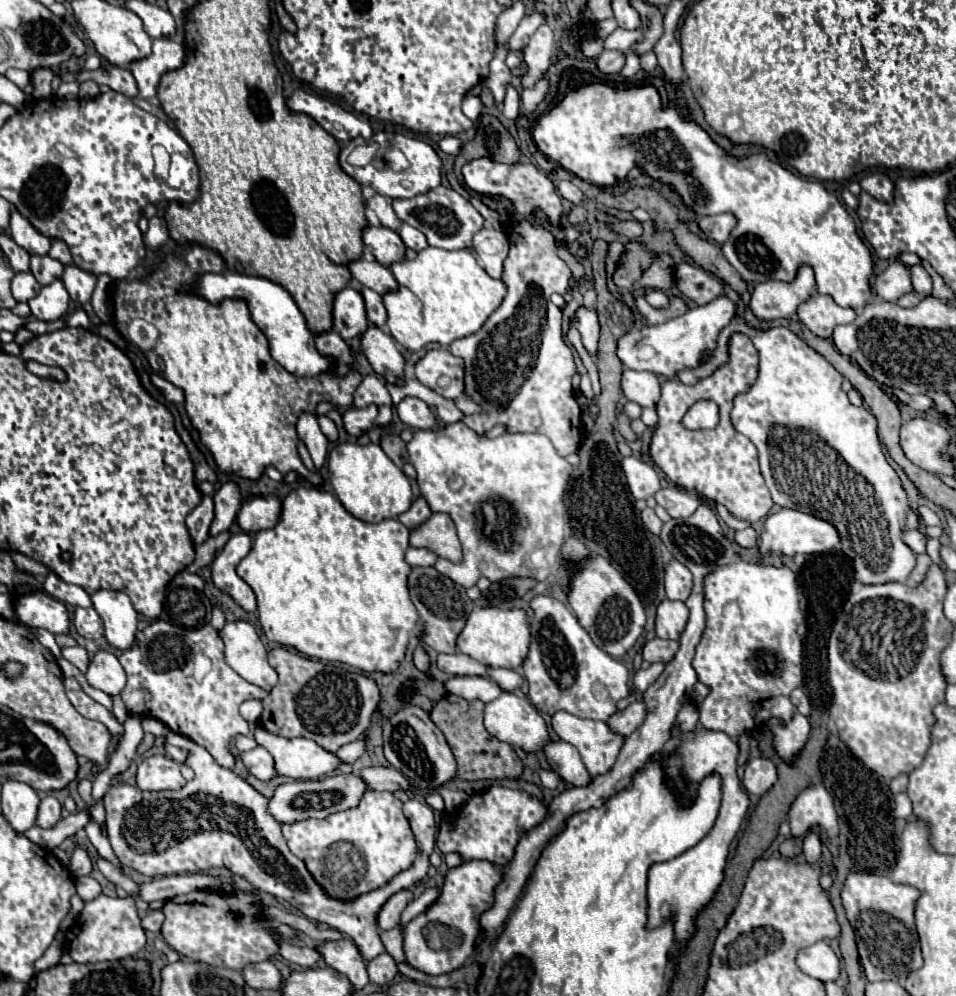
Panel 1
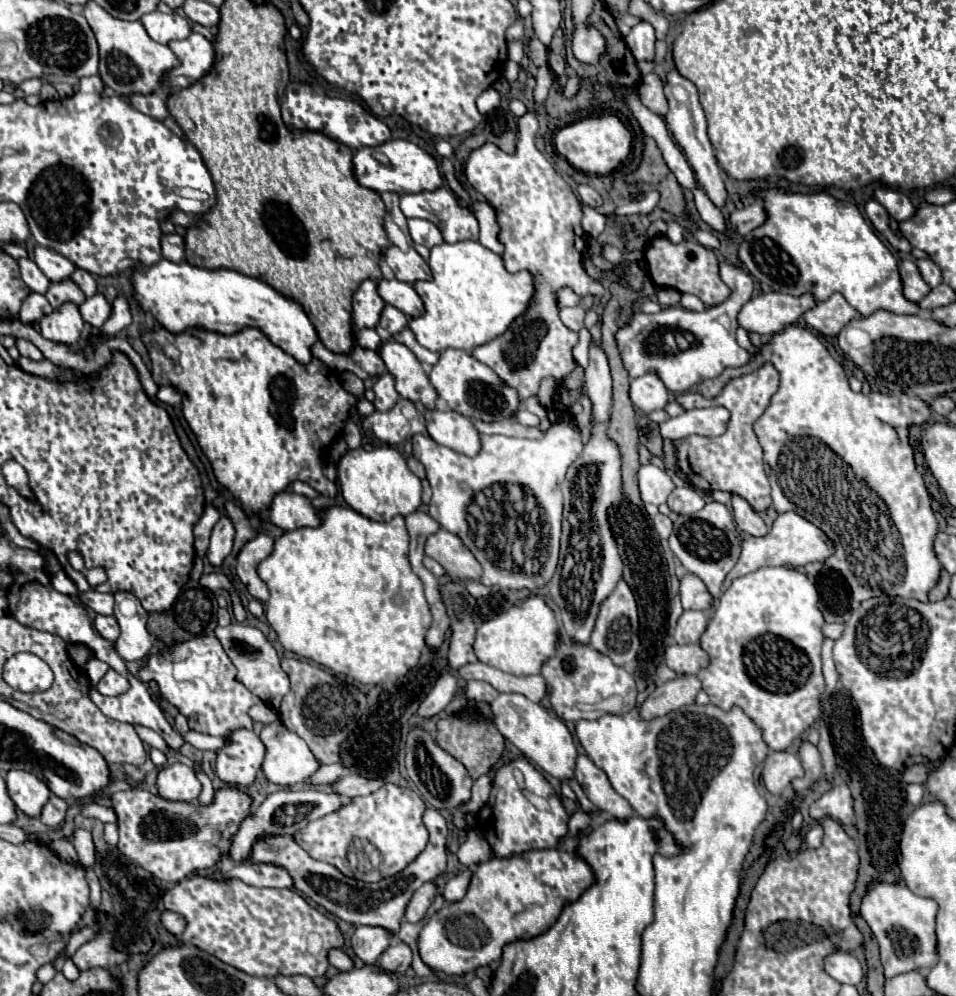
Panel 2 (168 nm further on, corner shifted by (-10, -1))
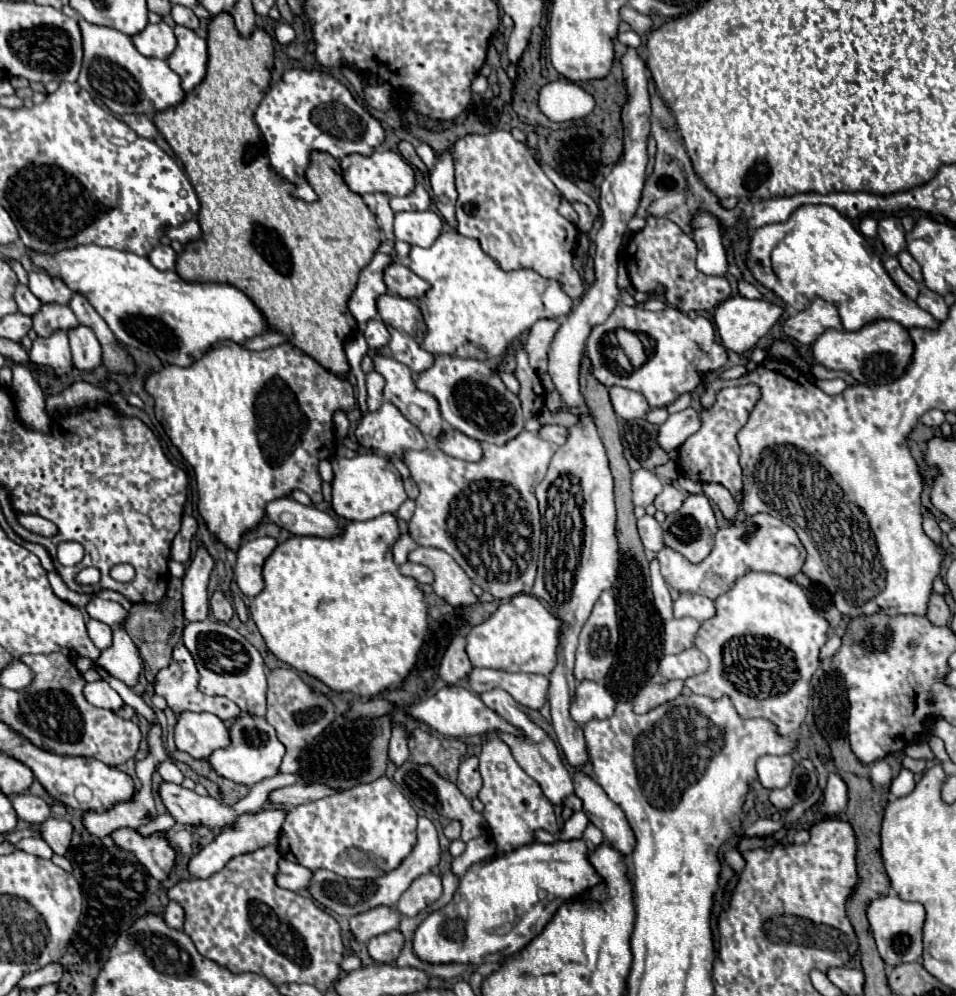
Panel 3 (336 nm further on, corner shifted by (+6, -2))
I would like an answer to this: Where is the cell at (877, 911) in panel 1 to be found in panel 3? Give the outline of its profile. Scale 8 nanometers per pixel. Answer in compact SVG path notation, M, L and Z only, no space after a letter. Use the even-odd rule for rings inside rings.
M884 895L874 899L868 909L866 917L878 947L878 953L888 969L900 963L914 963L922 957L922 925L926 919L926 911L920 903L906 903L898 895Z

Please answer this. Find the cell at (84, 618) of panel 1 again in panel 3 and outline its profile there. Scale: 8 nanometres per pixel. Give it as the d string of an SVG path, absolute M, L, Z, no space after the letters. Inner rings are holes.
M90 619L86 623L88 627L88 635L92 639L92 643L98 647L98 649L106 649L112 645L112 629L106 625L106 623L100 623L96 619Z

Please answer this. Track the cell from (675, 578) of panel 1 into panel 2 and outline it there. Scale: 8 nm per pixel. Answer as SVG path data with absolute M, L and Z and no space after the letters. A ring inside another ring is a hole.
M686 574L680 580L680 598L682 598L684 610L702 610L702 612L708 612L708 610L714 608L712 594L704 586L704 582L700 578L696 578L694 574Z

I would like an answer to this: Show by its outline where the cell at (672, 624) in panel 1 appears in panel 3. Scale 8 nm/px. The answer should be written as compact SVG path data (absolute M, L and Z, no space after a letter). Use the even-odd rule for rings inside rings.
M692 617L670 619L664 627L664 653L680 653L692 647L694 633L700 629L700 621Z

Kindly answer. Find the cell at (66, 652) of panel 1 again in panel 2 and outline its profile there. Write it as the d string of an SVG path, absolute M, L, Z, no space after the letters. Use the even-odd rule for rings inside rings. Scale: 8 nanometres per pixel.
M90 658L90 660L86 662L84 670L86 670L86 674L88 674L90 682L92 682L92 684L96 684L96 682L98 682L106 672L108 672L108 664L106 664L106 662L102 662L102 660L98 660L98 658Z

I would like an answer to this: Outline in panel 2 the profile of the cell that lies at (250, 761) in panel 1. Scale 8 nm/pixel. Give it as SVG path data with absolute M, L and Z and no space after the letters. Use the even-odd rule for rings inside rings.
M232 730L226 746L216 752L216 774L228 786L246 788L260 772L266 748L252 730Z

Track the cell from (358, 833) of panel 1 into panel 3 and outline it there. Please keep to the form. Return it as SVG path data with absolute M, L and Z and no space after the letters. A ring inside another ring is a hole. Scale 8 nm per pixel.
M380 777L372 783L340 791L340 795L332 795L328 799L320 799L290 809L280 831L278 851L284 859L300 863L310 871L328 869L346 879L376 879L396 869L402 863L402 859L412 851L414 843L416 843L416 811L390 779Z

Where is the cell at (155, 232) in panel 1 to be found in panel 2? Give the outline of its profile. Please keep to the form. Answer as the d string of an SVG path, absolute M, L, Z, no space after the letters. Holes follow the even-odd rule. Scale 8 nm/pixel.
M166 234L162 238L162 258L170 262L182 262L184 260L184 238L178 234Z

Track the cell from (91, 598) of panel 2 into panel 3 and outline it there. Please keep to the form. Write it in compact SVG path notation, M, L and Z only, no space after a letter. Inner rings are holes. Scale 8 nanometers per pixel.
M94 595L88 605L86 605L86 611L92 619L98 619L110 627L118 625L124 621L126 617L126 609L114 601L106 601L106 599L100 599L98 595Z

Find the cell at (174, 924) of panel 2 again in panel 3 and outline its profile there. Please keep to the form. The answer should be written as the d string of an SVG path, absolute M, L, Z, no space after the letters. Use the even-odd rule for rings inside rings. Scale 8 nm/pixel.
M168 903L166 905L166 909L164 909L164 921L166 921L166 925L168 927L172 927L172 929L182 929L182 923L184 923L184 911L182 911L182 907L178 905L178 903Z

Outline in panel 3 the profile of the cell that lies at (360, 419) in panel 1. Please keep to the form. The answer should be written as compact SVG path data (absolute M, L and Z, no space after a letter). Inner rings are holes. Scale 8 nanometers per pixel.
M384 403L378 411L366 413L356 431L356 439L366 449L402 459L404 449L426 449L422 431L412 425L392 403Z

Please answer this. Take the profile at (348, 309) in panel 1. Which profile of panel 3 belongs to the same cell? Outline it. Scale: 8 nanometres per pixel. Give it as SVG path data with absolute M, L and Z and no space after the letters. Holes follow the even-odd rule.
M376 253L374 259L360 271L360 281L348 299L348 311L352 313L352 317L356 319L358 325L362 325L378 315L376 299L378 299L378 295L388 291L382 281L382 271L388 263L392 263L390 255Z

